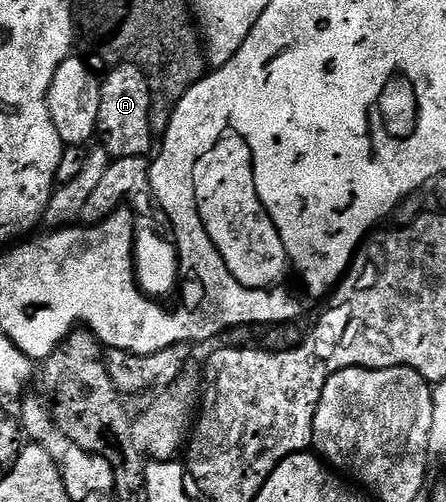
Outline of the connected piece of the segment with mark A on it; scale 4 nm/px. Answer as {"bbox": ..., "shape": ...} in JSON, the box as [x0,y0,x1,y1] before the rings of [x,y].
{"bbox":[97,64,153,159],"shape":[[[115,64],[108,72],[107,79],[105,77],[102,79],[99,91],[101,112],[97,134],[107,153],[112,159],[147,158],[152,153],[151,138],[153,139],[151,89],[142,68],[134,64]]]}

